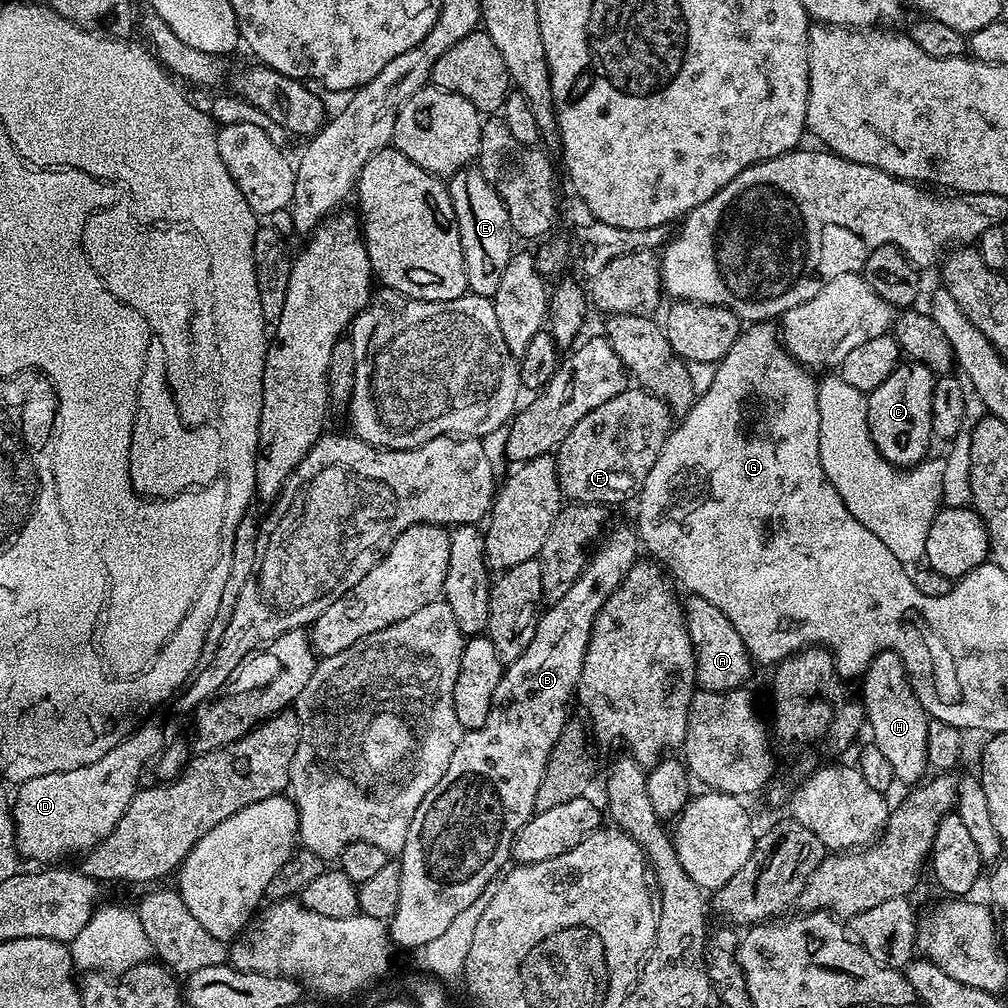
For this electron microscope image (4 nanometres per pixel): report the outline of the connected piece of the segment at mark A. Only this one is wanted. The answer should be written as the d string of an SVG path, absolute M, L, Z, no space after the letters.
M689 595L687 599L683 601L684 621L688 623L690 640L696 650L697 685L705 692L729 692L745 687L748 681L744 680L751 678L754 661L742 634L738 634L734 622L730 622L718 606L706 602L706 598Z

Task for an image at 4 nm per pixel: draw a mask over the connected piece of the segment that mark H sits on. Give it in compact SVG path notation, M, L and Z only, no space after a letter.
M887 650L878 653L868 663L862 683L866 724L870 732L872 728L871 743L876 744L878 750L886 756L893 767L895 779L900 784L902 782L908 784L907 786L919 785L925 779L924 772L929 771L926 736L930 717L914 694L900 655Z

